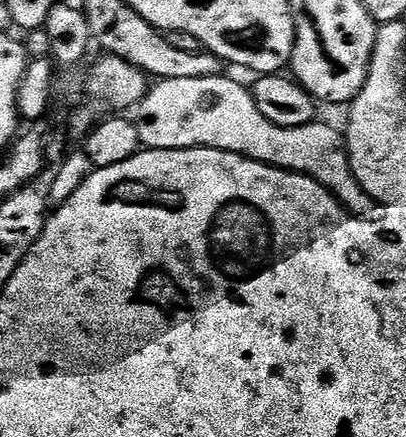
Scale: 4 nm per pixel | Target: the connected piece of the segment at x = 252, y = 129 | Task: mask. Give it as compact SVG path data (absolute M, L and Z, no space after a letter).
M228 74L205 77L175 77L154 82L135 107L135 122L141 138L141 147L154 151L183 149L184 147L210 147L220 151L230 151L236 155L245 155L260 163L272 167L282 167L284 171L298 171L300 175L309 175L319 181L339 200L342 207L351 215L369 217L374 213L375 200L367 194L359 181L355 179L353 167L349 164L349 148L344 134L321 121L308 122L301 128L281 128L272 124L259 111L253 92L248 86L228 79Z

